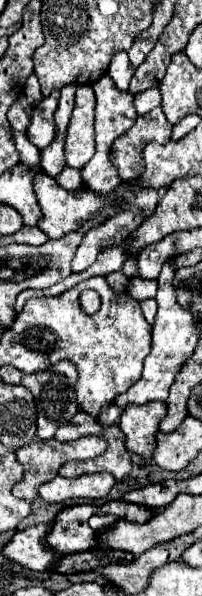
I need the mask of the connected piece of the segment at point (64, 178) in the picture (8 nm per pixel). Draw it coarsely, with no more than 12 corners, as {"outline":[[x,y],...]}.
{"outline":[[63,168],[55,176],[63,188],[79,188],[83,184],[81,172]]}

